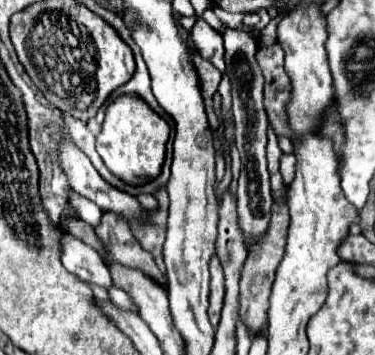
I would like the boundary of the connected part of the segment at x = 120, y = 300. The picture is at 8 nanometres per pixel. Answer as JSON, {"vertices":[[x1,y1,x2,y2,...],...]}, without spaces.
{"vertices":[[109,287,109,297,111,297,111,301,113,301,115,305,123,307,125,311,133,311,133,313,137,313,137,311,135,311,135,303,131,303,129,295,123,293,121,289,117,289,117,287]]}

